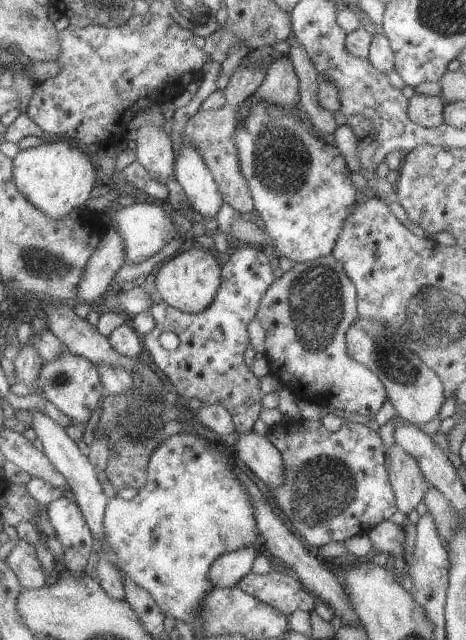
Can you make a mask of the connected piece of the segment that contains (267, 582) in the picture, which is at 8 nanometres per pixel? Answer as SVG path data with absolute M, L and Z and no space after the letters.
M271 570L265 575L251 572L243 577L237 587L257 597L259 601L290 615L293 611L301 610L309 613L315 611L315 593L311 593L301 579L295 579L286 573Z

